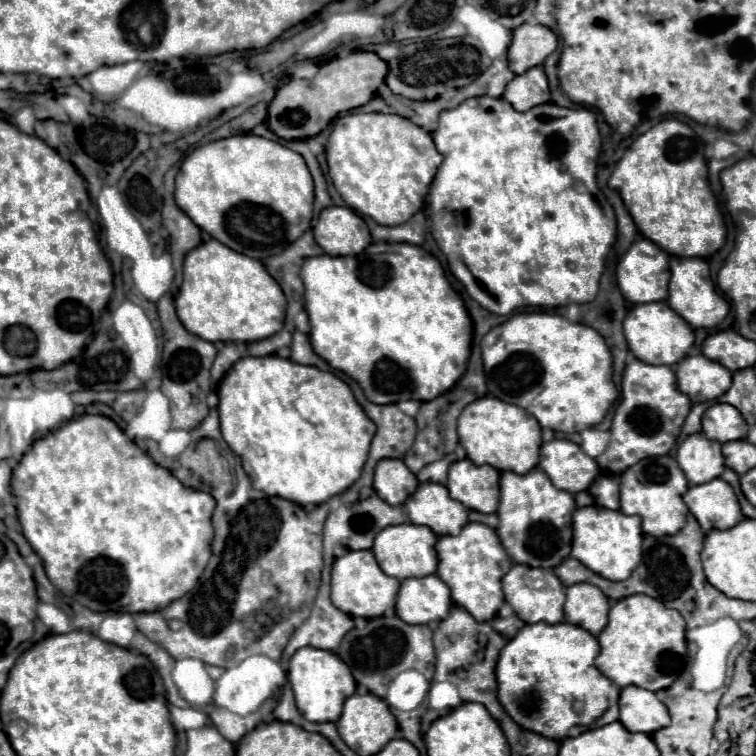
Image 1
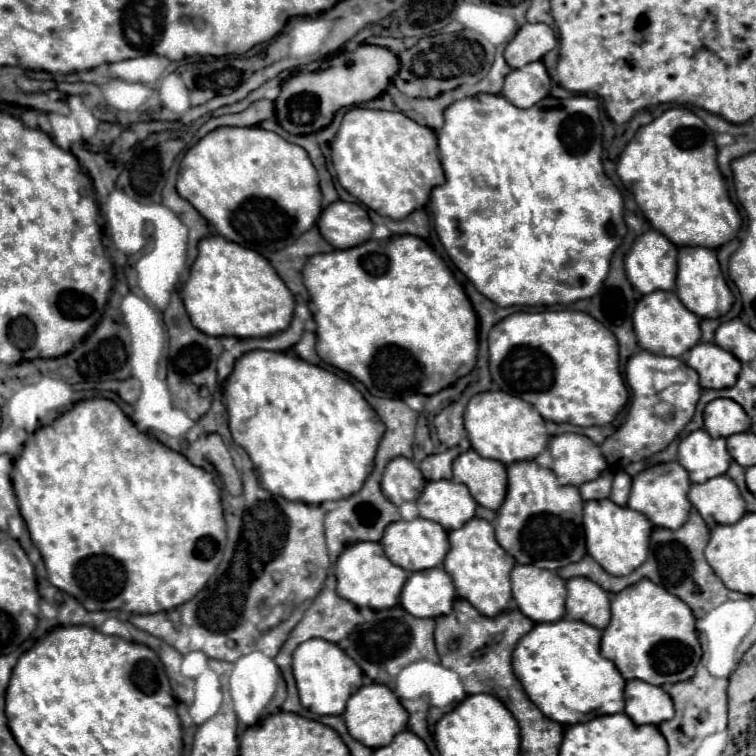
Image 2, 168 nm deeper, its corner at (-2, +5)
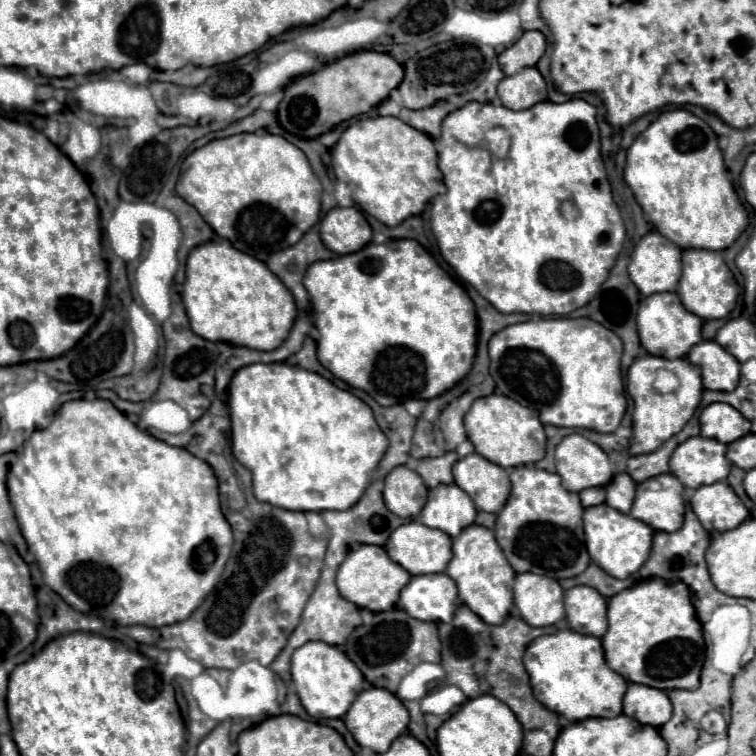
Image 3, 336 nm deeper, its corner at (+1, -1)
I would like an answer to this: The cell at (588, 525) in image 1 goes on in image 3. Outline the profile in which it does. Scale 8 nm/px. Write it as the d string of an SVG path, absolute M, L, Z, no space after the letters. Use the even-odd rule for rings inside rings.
M605 503L585 509L583 527L585 527L585 545L591 555L591 561L597 563L603 571L607 571L607 575L615 579L627 579L631 573L637 573L639 567L649 557L653 529L631 515L625 515L621 511L615 511L613 507L607 507Z

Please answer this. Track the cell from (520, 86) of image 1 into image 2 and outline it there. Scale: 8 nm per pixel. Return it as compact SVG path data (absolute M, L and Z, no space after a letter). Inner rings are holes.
M542 61L512 69L506 75L502 95L516 107L532 107L550 93L550 77Z

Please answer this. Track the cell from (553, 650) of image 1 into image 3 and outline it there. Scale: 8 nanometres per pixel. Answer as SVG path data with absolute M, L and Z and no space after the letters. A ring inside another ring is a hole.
M571 629L541 635L529 643L523 655L523 665L529 673L535 699L549 711L565 715L571 723L589 717L617 717L623 711L621 701L627 691L627 681L607 667L601 639L593 635L579 635Z

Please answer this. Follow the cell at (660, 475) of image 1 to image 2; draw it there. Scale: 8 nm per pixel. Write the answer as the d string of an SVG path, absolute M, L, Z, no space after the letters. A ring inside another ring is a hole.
M670 461L670 463L660 463L654 467L644 469L632 479L632 493L628 507L638 509L642 515L646 515L656 527L666 527L666 529L678 529L686 523L688 511L690 511L690 501L688 501L688 489L690 489L690 479L686 469L682 469L680 463Z

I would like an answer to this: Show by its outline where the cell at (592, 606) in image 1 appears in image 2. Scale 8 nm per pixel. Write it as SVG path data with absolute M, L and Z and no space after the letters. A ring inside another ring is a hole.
M574 577L566 581L566 589L566 617L584 621L596 629L606 629L610 623L608 593L586 577Z

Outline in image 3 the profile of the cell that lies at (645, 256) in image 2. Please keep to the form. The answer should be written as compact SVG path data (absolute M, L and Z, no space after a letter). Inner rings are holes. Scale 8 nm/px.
M651 231L635 245L627 271L641 295L675 291L681 277L681 249Z

